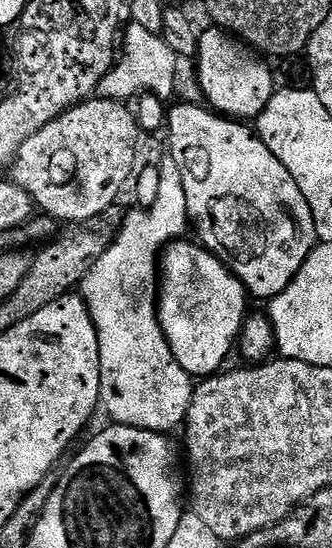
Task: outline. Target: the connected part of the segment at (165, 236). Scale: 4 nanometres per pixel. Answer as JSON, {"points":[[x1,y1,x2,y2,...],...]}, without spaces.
{"points":[[163,155,159,161,160,187,154,203,146,209,132,207,125,218,122,217,119,229,109,246,95,260,95,264,85,273,79,287,81,298,89,310,95,324,99,340,99,360,101,361,101,401,103,410,110,414,112,421,119,426,130,426,140,430,170,432,182,425,191,404,195,385,194,379,175,360,161,330,157,318,155,283,159,278,159,255,172,241,178,241,185,229,190,229,191,219,183,192,183,180,178,164,172,155]]}

